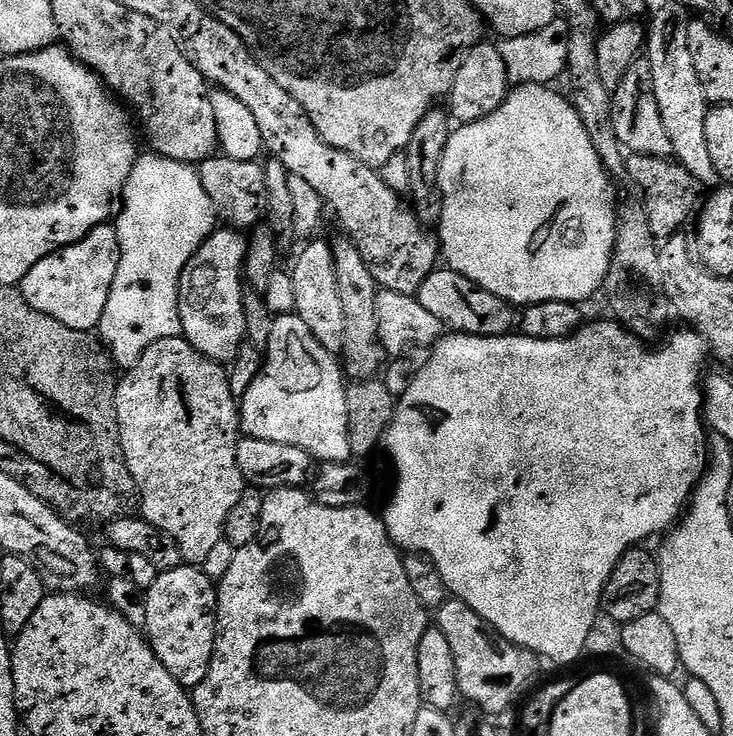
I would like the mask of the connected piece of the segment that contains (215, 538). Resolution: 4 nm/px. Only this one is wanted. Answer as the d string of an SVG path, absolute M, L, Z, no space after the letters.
M183 335L171 336L154 342L116 385L120 445L136 483L139 515L178 542L181 561L188 566L202 566L210 550L224 539L226 518L246 490L236 453L236 444L242 438L238 398L230 390L228 372L220 368L217 361L194 350Z

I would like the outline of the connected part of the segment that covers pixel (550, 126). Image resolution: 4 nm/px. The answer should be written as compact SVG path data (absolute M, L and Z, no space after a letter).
M522 85L513 87L507 98L486 118L478 122L460 124L451 133L449 144L442 154L440 168L440 188L442 212L438 225L438 239L442 249L442 260L449 269L464 275L470 282L482 290L489 291L511 306L527 306L542 302L566 302L577 306L583 305L602 285L610 270L612 251L616 245L616 214L618 199L613 177L604 168L594 150L594 142L590 142L590 134L586 134L586 126L582 126L582 118L574 110L571 99L567 95L559 96L553 89L545 85Z

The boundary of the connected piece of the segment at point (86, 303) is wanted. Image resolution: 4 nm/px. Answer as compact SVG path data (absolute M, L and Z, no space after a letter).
M111 223L98 226L78 242L58 249L42 258L24 275L18 287L26 302L34 310L70 326L70 330L92 332L99 329L100 319L106 310L114 274L120 265L120 243Z

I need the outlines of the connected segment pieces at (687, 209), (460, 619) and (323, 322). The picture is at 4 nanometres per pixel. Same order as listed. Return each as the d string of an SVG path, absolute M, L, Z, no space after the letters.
M632 154L627 157L626 172L629 177L632 175L633 182L640 187L639 195L646 210L646 218L650 222L650 230L656 237L675 236L683 229L680 227L688 219L689 221L693 219L698 208L698 200L696 204L698 183L675 159Z
M459 598L445 600L435 613L434 624L446 634L446 642L454 654L461 697L481 708L486 715L500 716L512 707L515 709L537 687L541 657L526 650L523 644L515 644L506 636L500 636L484 619L474 614L466 602Z
M321 238L313 239L300 252L296 265L290 268L290 275L294 282L295 315L310 326L310 334L318 338L318 342L333 354L340 354L343 350L345 337L345 315L342 314L341 295L338 294L338 279L335 277L335 262L332 257L332 244Z

